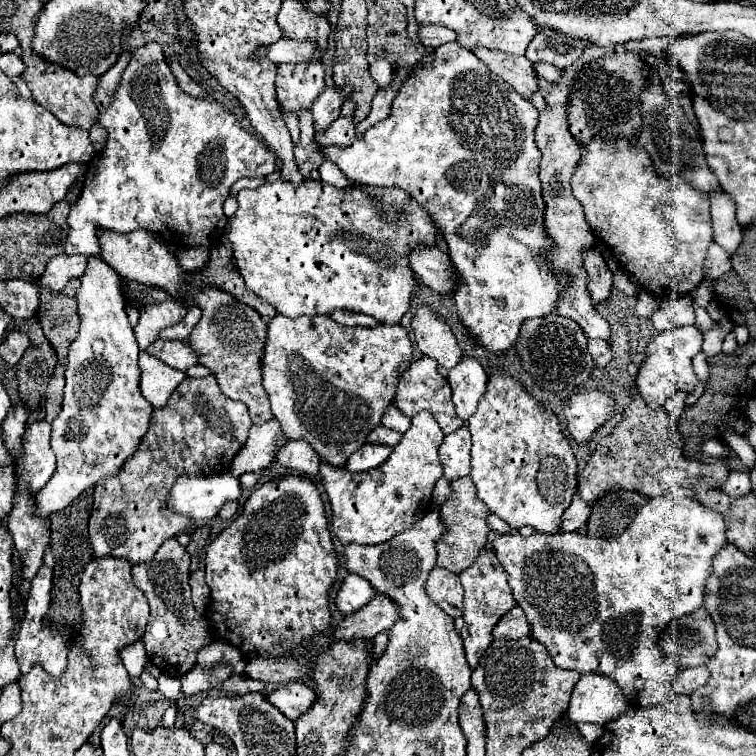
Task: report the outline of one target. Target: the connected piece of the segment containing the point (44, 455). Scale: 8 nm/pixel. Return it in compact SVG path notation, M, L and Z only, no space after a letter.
M35 421L21 437L21 457L17 461L21 479L29 485L29 491L39 491L53 475L55 455L49 447L51 425L47 421Z

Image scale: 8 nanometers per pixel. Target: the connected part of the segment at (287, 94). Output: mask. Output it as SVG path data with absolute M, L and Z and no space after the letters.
M321 61L281 63L277 65L275 93L279 105L297 115L301 109L311 111L317 95L325 89L325 73Z

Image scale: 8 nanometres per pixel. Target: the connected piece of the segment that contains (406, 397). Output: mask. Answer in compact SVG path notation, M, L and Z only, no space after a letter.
M421 357L421 359L411 363L411 367L399 379L393 403L409 419L415 417L419 411L429 411L435 417L435 421L439 423L439 427L443 429L445 435L453 433L455 429L459 429L463 425L463 421L455 413L453 401L451 401L451 387L447 383L447 379L437 373L437 361L431 359L431 357Z

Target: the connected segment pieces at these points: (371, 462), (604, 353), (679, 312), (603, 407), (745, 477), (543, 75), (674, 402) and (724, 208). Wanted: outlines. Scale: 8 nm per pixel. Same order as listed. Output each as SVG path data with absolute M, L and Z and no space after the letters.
M365 443L361 449L357 449L345 463L345 469L347 471L353 471L353 473L361 473L361 471L369 471L369 469L375 469L379 465L385 463L385 459L389 459L391 455L391 447L385 447L385 445L369 445Z
M589 339L589 353L595 361L595 367L605 367L611 361L611 343L603 339Z
M681 295L671 299L669 303L659 305L653 315L651 315L653 325L659 331L667 331L667 329L675 329L675 327L683 327L689 323L695 323L695 315L693 315L693 301L689 295Z
M577 391L565 403L567 431L577 443L585 443L593 431L613 417L613 399L603 391Z
M731 471L727 481L719 487L721 493L725 493L727 497L743 497L751 491L751 479L749 473L741 473L741 471Z
M535 63L535 65L533 65L533 71L535 71L535 75L537 75L539 79L545 79L545 81L549 81L549 83L559 81L559 77L561 77L561 69L557 69L557 67L549 65L549 63Z
M675 391L675 393L669 397L665 409L667 409L667 413L671 415L673 421L679 421L679 417L681 417L681 413L683 413L683 407L685 407L685 397L687 397L687 393L683 393L683 391Z
M723 191L709 195L711 199L711 217L713 217L713 239L729 255L737 253L743 241L743 229L735 219L735 207L729 195Z

